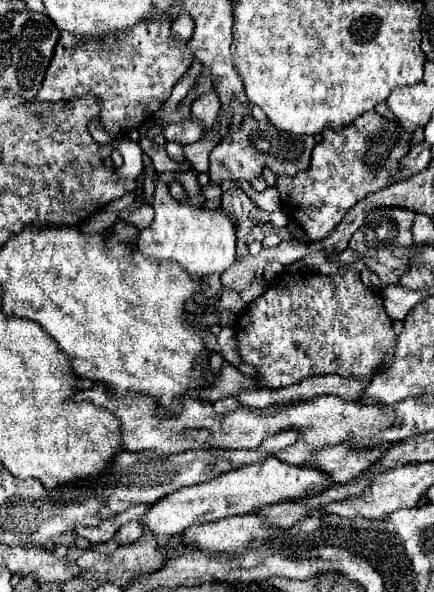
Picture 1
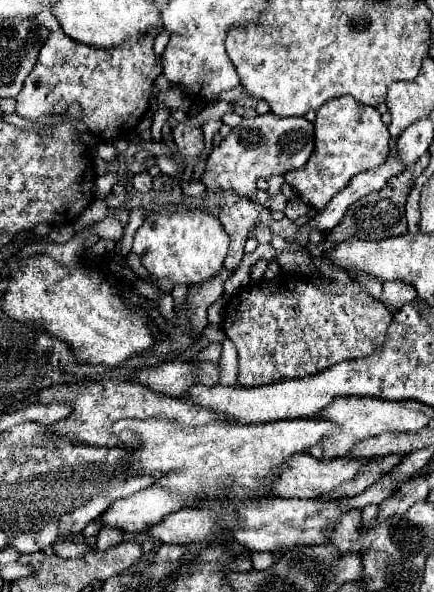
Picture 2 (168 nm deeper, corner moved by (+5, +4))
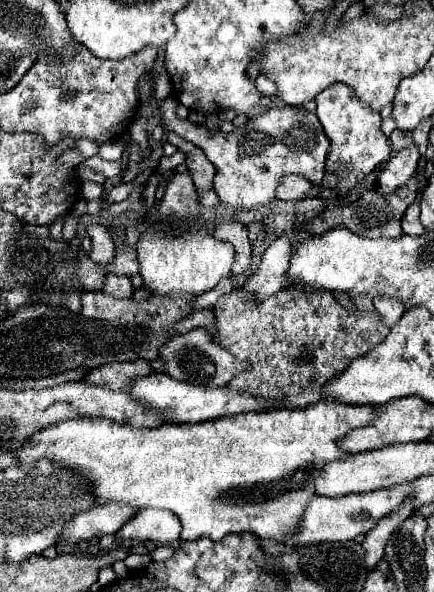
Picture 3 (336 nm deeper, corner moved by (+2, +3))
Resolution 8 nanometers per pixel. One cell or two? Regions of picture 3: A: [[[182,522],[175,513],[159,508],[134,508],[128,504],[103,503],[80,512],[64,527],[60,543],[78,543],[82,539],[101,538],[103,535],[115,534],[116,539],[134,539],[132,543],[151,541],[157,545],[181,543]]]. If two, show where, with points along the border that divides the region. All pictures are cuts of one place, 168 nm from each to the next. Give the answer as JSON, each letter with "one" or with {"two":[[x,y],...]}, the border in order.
{"A":{"two":[[139,508],[126,521],[115,534]]}}

